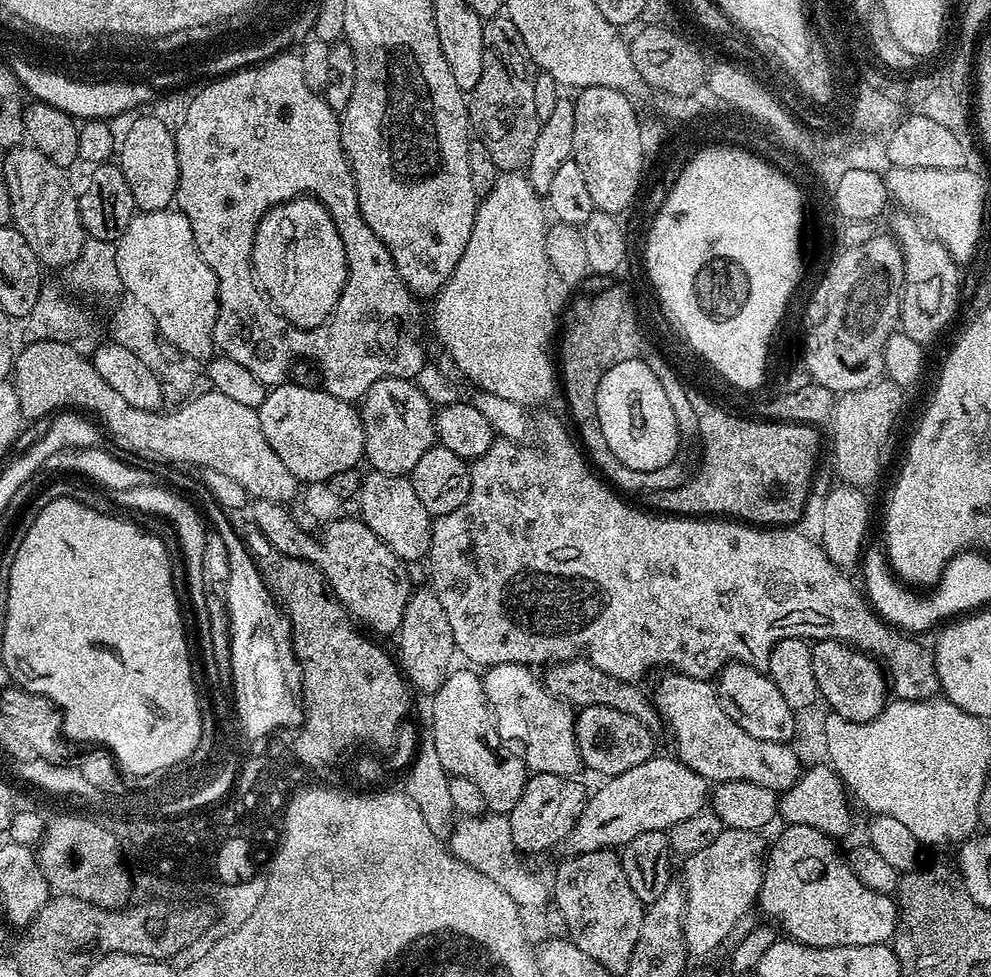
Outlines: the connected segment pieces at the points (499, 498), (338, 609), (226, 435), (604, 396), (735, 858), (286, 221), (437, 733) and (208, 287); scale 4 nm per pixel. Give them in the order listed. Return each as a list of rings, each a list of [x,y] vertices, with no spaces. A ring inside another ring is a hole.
[[[548,420],[544,424],[544,448],[527,448],[527,443],[517,442],[515,440],[506,440],[503,438],[493,439],[490,450],[486,450],[486,454],[482,454],[477,460],[471,461],[468,473],[470,474],[470,494],[466,498],[466,502],[462,502],[462,506],[458,506],[458,510],[450,510],[450,514],[445,516],[437,516],[432,521],[432,545],[426,557],[426,565],[432,571],[432,584],[430,590],[438,598],[438,602],[442,602],[442,610],[446,610],[446,618],[450,621],[450,630],[454,634],[454,642],[456,643],[456,651],[462,657],[465,656],[467,663],[472,666],[481,664],[481,669],[487,670],[498,666],[499,664],[522,664],[525,666],[547,666],[549,664],[558,664],[562,660],[578,660],[585,659],[594,665],[598,670],[606,670],[606,674],[614,674],[614,678],[619,680],[627,680],[629,682],[643,681],[643,676],[647,674],[651,668],[656,668],[661,664],[661,669],[681,672],[683,676],[693,676],[698,680],[711,681],[719,672],[722,671],[725,664],[751,664],[754,668],[761,670],[767,669],[768,659],[774,650],[774,646],[778,642],[782,642],[786,638],[799,638],[809,642],[817,640],[839,640],[840,643],[848,645],[849,648],[857,648],[859,652],[866,652],[869,656],[875,658],[882,665],[886,679],[890,685],[890,692],[895,699],[898,700],[930,700],[940,692],[940,683],[938,682],[938,674],[936,673],[936,654],[931,647],[928,648],[924,644],[919,644],[917,637],[912,634],[905,634],[887,624],[883,618],[879,616],[871,604],[868,603],[863,591],[859,587],[856,588],[847,580],[845,573],[830,562],[830,558],[825,554],[823,548],[815,539],[812,540],[808,536],[803,536],[796,526],[753,526],[747,522],[733,522],[728,518],[661,518],[659,515],[653,514],[651,511],[639,512],[636,508],[631,508],[627,504],[623,495],[617,494],[593,469],[590,467],[589,461],[586,459],[585,453],[578,447],[577,441],[556,420]]]
[[[267,542],[261,545],[254,552],[256,565],[264,568],[268,584],[272,584],[272,588],[276,588],[276,592],[280,592],[285,603],[292,608],[292,620],[296,620],[296,644],[300,644],[300,656],[304,656],[304,668],[308,668],[308,732],[304,732],[304,740],[300,740],[304,760],[312,760],[312,764],[325,764],[340,749],[355,748],[356,740],[373,745],[378,738],[391,735],[396,720],[404,716],[404,708],[414,708],[413,693],[397,661],[393,657],[391,660],[374,641],[363,636],[365,633],[357,627],[347,608],[334,595],[320,568],[302,558],[282,554]]]
[[[38,341],[17,351],[14,356],[14,387],[21,417],[28,419],[29,416],[32,420],[39,416],[48,418],[64,409],[83,410],[88,414],[96,412],[95,419],[106,432],[108,427],[121,453],[129,452],[144,460],[173,466],[193,464],[199,470],[218,470],[218,474],[234,478],[252,500],[287,505],[297,499],[298,482],[294,474],[286,470],[282,458],[274,454],[274,446],[266,442],[259,411],[233,402],[221,392],[192,396],[173,412],[138,410],[138,406],[130,406],[130,402],[125,402],[102,379],[102,374],[94,370],[87,355],[83,356],[76,346],[62,341]]]
[[[637,358],[618,362],[618,366],[606,370],[606,374],[598,386],[597,408],[598,419],[602,424],[602,434],[606,434],[610,450],[614,450],[618,458],[633,470],[660,470],[677,459],[676,451],[682,445],[679,428],[675,424],[674,413],[670,408],[669,399],[666,398],[666,390],[662,390],[660,379],[657,369],[651,368]]]
[[[725,828],[710,846],[683,861],[682,883],[688,900],[684,911],[684,941],[693,957],[710,955],[757,903],[766,863],[766,840],[764,844],[762,837],[750,830]]]
[[[303,195],[269,209],[255,233],[252,271],[272,306],[291,324],[304,329],[324,324],[340,301],[348,277],[346,250],[324,204]]]
[[[463,667],[449,671],[440,689],[431,697],[430,735],[434,738],[434,747],[438,749],[438,759],[448,773],[470,778],[470,782],[482,790],[482,798],[486,798],[493,813],[507,814],[518,806],[518,798],[522,798],[530,773],[523,759],[517,753],[515,756],[508,749],[511,747],[500,739],[484,693],[483,679],[475,676],[471,667]]]
[[[163,208],[140,212],[115,241],[120,287],[154,314],[157,329],[173,348],[201,362],[213,355],[214,322],[220,305],[214,270],[206,266],[183,211]]]

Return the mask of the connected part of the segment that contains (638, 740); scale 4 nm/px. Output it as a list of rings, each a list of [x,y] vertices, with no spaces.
[[[590,706],[575,713],[576,741],[580,751],[580,763],[585,769],[597,772],[600,778],[626,774],[634,766],[642,766],[654,755],[653,733],[638,718],[622,714],[622,710],[610,710],[610,706]]]

